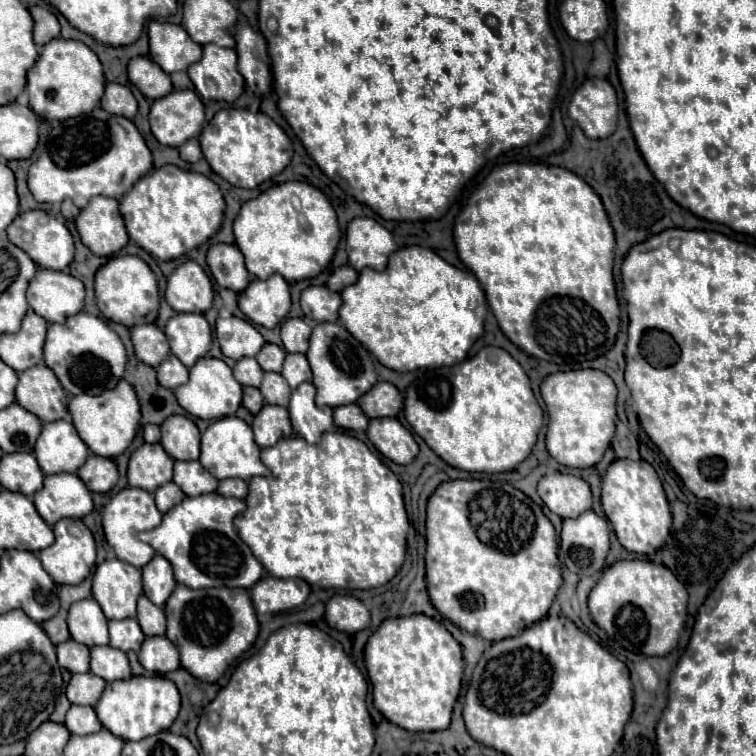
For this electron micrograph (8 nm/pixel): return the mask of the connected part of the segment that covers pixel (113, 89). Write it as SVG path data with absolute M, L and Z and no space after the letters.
M109 82L105 86L105 94L101 98L101 108L107 110L109 114L115 116L125 116L129 120L133 120L133 116L137 114L137 102L135 96L131 94L131 90L127 86Z

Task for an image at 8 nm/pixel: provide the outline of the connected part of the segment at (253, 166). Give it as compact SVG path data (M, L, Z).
M245 108L219 110L203 128L201 150L215 174L225 178L231 186L255 188L271 176L279 174L293 156L293 146L287 134L263 112L249 112Z

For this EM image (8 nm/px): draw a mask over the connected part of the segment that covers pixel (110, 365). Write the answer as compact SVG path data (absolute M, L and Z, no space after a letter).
M79 312L67 318L65 324L49 324L43 360L55 372L63 390L67 390L69 396L77 396L97 394L101 390L101 384L105 386L105 390L117 386L125 374L127 352L119 334L113 332L101 318L87 312Z

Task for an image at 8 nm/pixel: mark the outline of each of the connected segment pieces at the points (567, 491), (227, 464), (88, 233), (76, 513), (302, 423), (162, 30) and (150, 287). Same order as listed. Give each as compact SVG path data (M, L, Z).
M547 474L539 480L537 490L545 506L561 518L577 518L583 510L591 508L591 488L579 476Z
M227 416L215 420L201 436L201 466L209 470L217 480L225 478L243 478L251 480L253 476L265 476L271 474L267 466L259 458L259 446L253 440L253 432L249 424L237 416Z
M95 196L89 206L79 212L79 216L75 218L75 226L81 242L95 256L109 258L129 242L123 218L117 208L117 200L113 198Z
M77 474L45 476L43 488L35 494L35 508L47 524L61 518L83 518L93 510L91 492Z
M311 382L301 384L299 388L293 390L291 394L291 402L289 402L289 418L291 418L291 426L293 430L297 430L297 436L315 444L319 442L319 438L327 432L333 430L333 410L331 408L317 408L315 406L315 386Z
M151 22L149 56L161 66L161 70L167 70L167 74L171 74L187 70L189 64L197 62L201 58L201 46L195 44L189 34L177 24Z
M137 256L111 258L95 274L95 298L101 314L113 322L125 324L127 328L137 324L151 324L159 310L159 290L151 268Z

